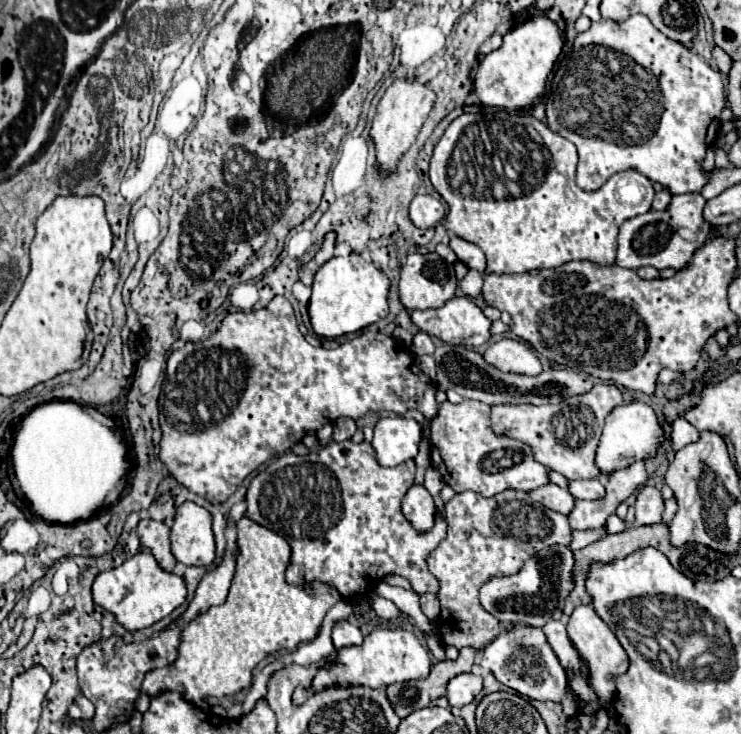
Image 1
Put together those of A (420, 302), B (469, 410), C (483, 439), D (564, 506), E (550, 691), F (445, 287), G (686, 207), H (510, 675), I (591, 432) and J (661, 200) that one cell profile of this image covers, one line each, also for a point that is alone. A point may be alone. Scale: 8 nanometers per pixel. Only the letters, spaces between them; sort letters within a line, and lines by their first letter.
A F
B C
D
E H
G
I
J

